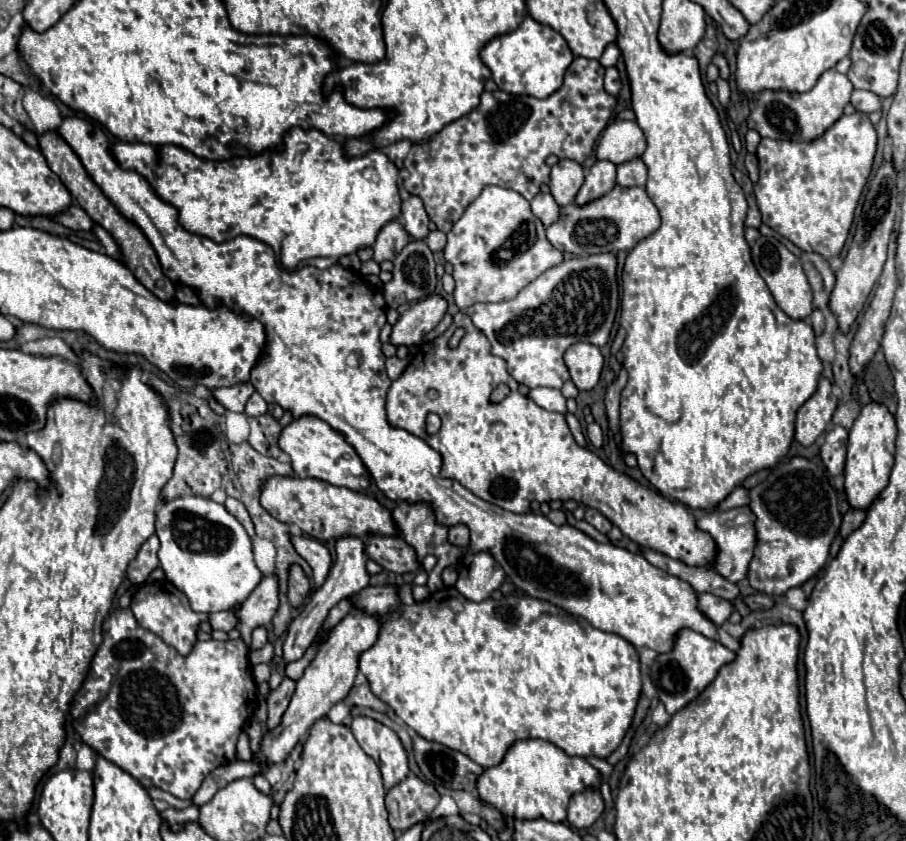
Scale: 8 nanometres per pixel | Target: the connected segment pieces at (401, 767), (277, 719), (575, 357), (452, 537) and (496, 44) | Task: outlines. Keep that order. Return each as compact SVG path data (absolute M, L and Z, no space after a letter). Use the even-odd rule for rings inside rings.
M362 716L352 720L350 730L362 750L378 764L386 790L390 790L408 776L408 756L396 732L376 720Z
M284 676L282 684L272 690L270 698L268 698L268 720L266 720L266 730L274 730L276 726L280 726L284 712L288 710L288 704L292 700L292 694L296 690L296 682L288 676Z
M578 342L566 350L564 362L578 390L592 390L598 384L604 358L596 346L588 342Z
M452 526L448 530L448 542L454 546L468 546L470 542L470 534L466 526Z
M526 16L514 32L502 34L488 42L480 56L482 62L492 70L492 78L500 90L534 98L548 98L550 94L554 94L562 86L564 74L574 60L574 54L568 48L566 40L556 30L532 20L530 16Z

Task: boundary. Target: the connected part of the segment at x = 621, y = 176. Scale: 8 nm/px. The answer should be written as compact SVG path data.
M640 158L618 166L618 184L620 186L644 186L646 184L646 166Z

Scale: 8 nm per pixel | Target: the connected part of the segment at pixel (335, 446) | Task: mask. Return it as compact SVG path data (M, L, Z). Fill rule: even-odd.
M300 416L282 428L278 446L290 456L294 476L298 478L318 478L334 486L344 486L350 490L368 488L368 470L360 462L356 450L344 440L344 436L332 430L324 420L316 416Z

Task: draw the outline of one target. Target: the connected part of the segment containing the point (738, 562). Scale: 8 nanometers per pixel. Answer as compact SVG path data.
M742 506L742 508L732 508L732 510L726 510L726 512L704 512L698 516L696 524L700 530L708 532L714 542L718 544L718 554L716 554L716 560L714 560L714 570L718 574L722 574L724 578L728 578L730 582L740 582L746 574L748 574L748 566L750 566L750 560L754 556L754 548L756 548L756 528L754 528L754 522L748 522L748 524L730 524L738 514L750 514L750 508L748 506Z

